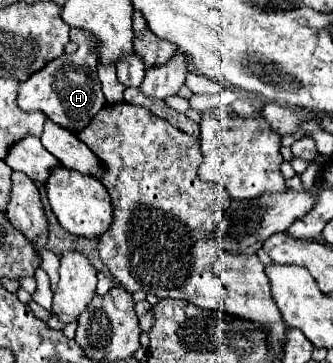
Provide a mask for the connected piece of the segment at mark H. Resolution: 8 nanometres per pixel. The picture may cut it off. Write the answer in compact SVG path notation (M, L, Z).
M72 27L70 39L77 43L77 51L59 57L57 61L51 61L49 65L45 65L45 69L37 71L29 81L23 81L19 87L17 103L23 111L43 111L53 123L77 135L105 107L105 97L101 91L101 83L97 79L97 59L92 53L92 46L97 46L95 37L87 31Z

